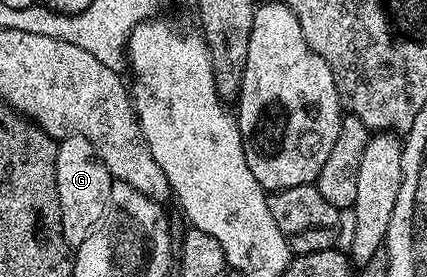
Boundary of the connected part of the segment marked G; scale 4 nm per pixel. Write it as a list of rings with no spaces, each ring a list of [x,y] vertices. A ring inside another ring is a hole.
[[[66,135],[59,140],[56,149],[56,180],[62,233],[69,247],[75,249],[82,245],[82,241],[86,241],[86,237],[90,237],[92,230],[100,226],[100,220],[108,210],[108,198],[114,180],[92,142],[81,135]]]

